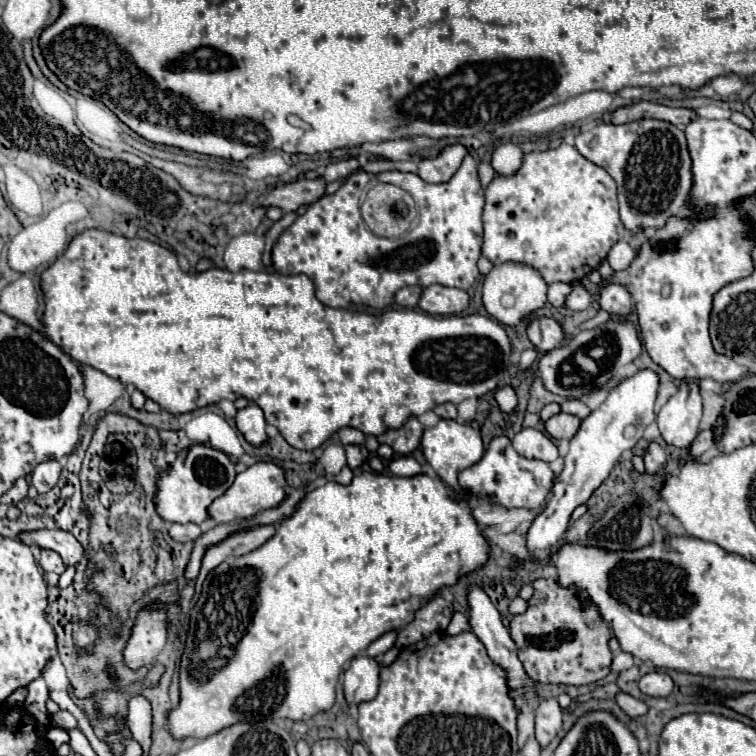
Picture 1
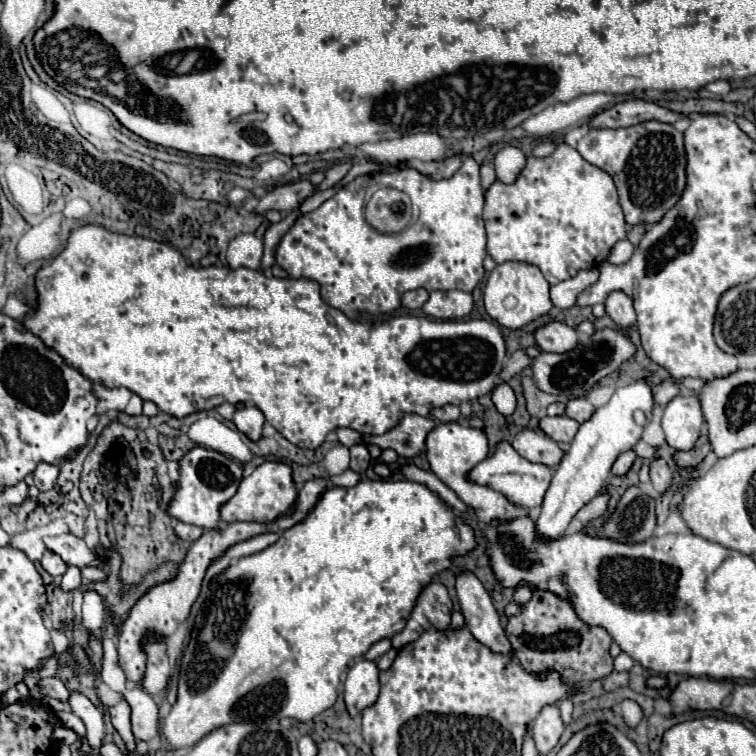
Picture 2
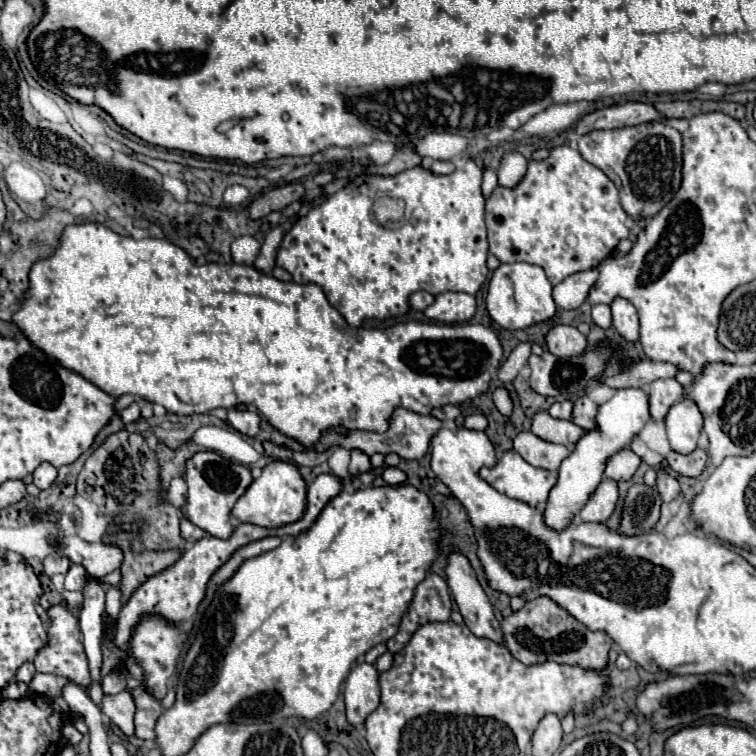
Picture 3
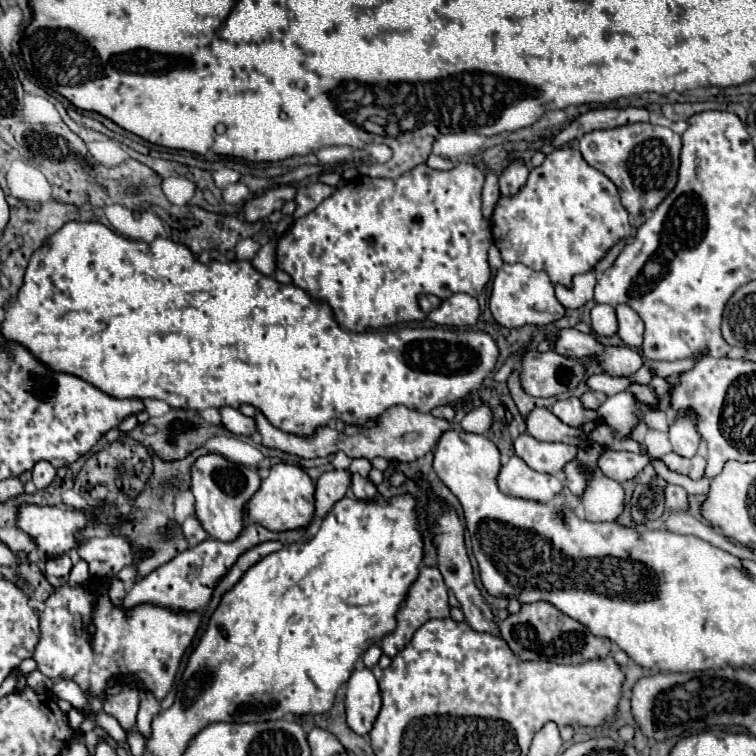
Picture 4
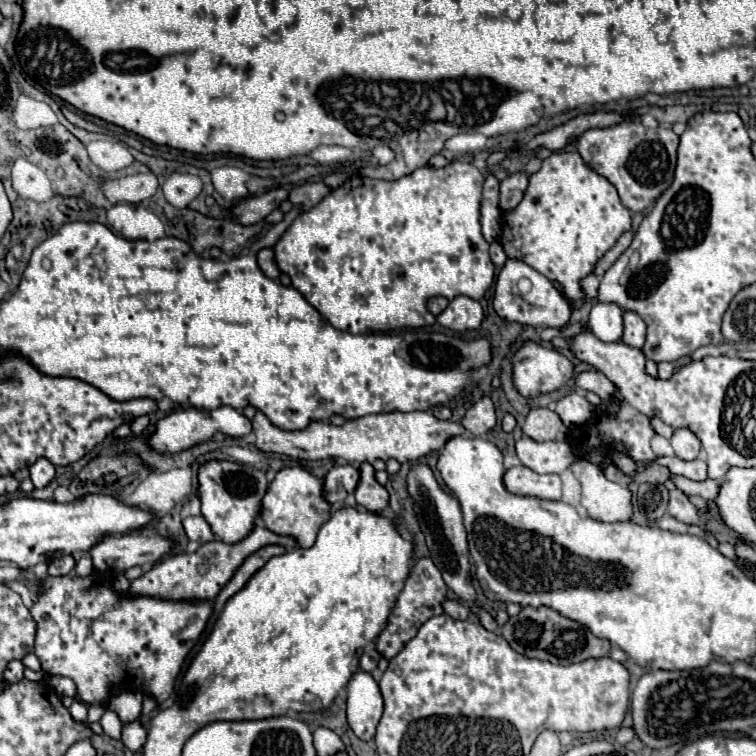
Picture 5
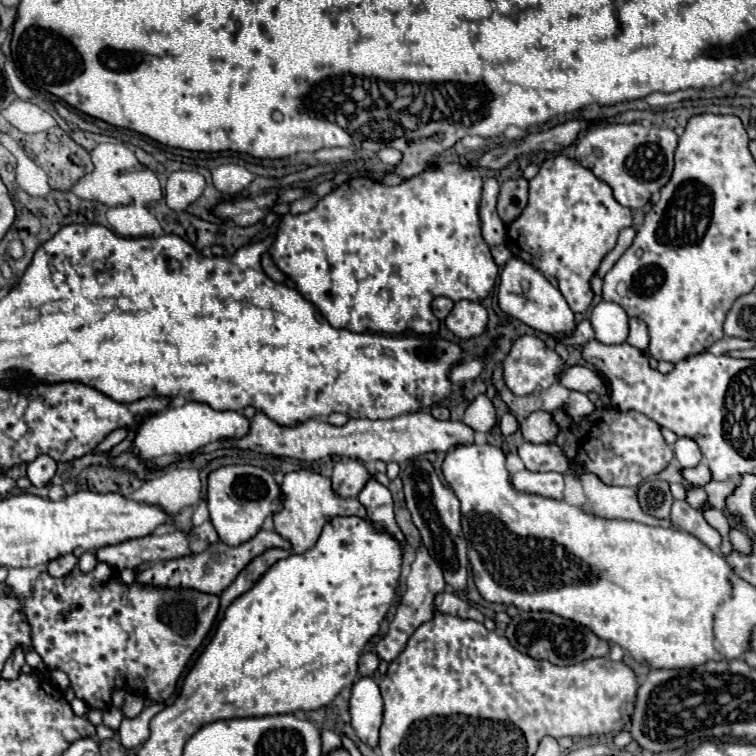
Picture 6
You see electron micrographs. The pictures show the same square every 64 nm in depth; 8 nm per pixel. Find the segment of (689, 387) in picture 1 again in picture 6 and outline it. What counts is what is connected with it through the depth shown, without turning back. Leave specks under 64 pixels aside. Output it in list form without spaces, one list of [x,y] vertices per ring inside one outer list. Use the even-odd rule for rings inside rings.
[[[678,438],[674,444],[674,454],[682,468],[694,468],[702,460],[702,454],[700,454],[696,442],[690,438]]]

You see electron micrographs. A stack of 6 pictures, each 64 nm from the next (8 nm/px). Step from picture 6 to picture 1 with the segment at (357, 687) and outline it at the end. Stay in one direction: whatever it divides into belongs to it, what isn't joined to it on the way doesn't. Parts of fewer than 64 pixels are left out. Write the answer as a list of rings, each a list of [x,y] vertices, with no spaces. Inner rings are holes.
[[[366,654],[356,656],[350,664],[352,666],[344,672],[344,696],[350,706],[358,706],[360,702],[372,700],[376,696],[380,684],[380,666]]]

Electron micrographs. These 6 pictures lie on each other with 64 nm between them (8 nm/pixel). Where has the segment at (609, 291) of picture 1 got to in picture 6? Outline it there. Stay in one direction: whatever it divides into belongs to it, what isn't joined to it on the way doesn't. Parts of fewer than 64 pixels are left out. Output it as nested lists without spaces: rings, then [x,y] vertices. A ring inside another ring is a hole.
[[[630,318],[630,334],[628,334],[626,342],[632,344],[634,348],[640,348],[640,350],[648,348],[648,328],[642,320]]]

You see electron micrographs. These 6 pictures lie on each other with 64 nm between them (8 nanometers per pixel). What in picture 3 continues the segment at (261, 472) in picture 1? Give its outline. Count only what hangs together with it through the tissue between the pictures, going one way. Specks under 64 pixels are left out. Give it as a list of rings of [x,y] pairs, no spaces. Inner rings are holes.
[[[274,460],[264,470],[262,476],[256,478],[250,488],[244,492],[244,496],[236,502],[232,516],[240,522],[258,524],[264,528],[280,528],[284,524],[292,524],[304,516],[304,504],[306,504],[308,486],[304,478],[300,476],[300,470],[290,462]]]

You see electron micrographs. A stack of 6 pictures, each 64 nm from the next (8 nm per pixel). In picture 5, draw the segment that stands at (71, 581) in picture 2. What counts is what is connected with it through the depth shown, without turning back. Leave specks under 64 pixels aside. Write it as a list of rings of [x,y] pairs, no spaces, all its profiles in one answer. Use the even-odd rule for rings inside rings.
[[[82,554],[82,558],[76,562],[76,574],[78,576],[90,576],[94,572],[92,568],[92,558],[88,554]]]

